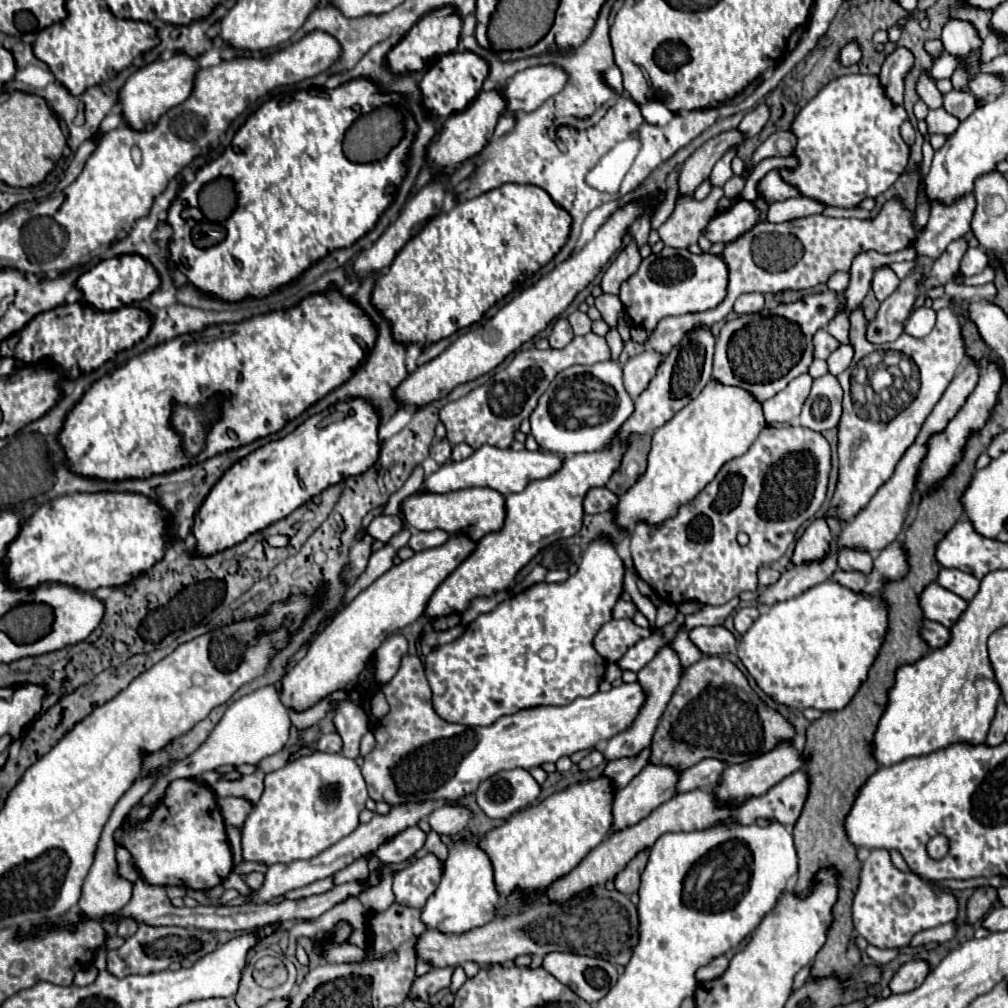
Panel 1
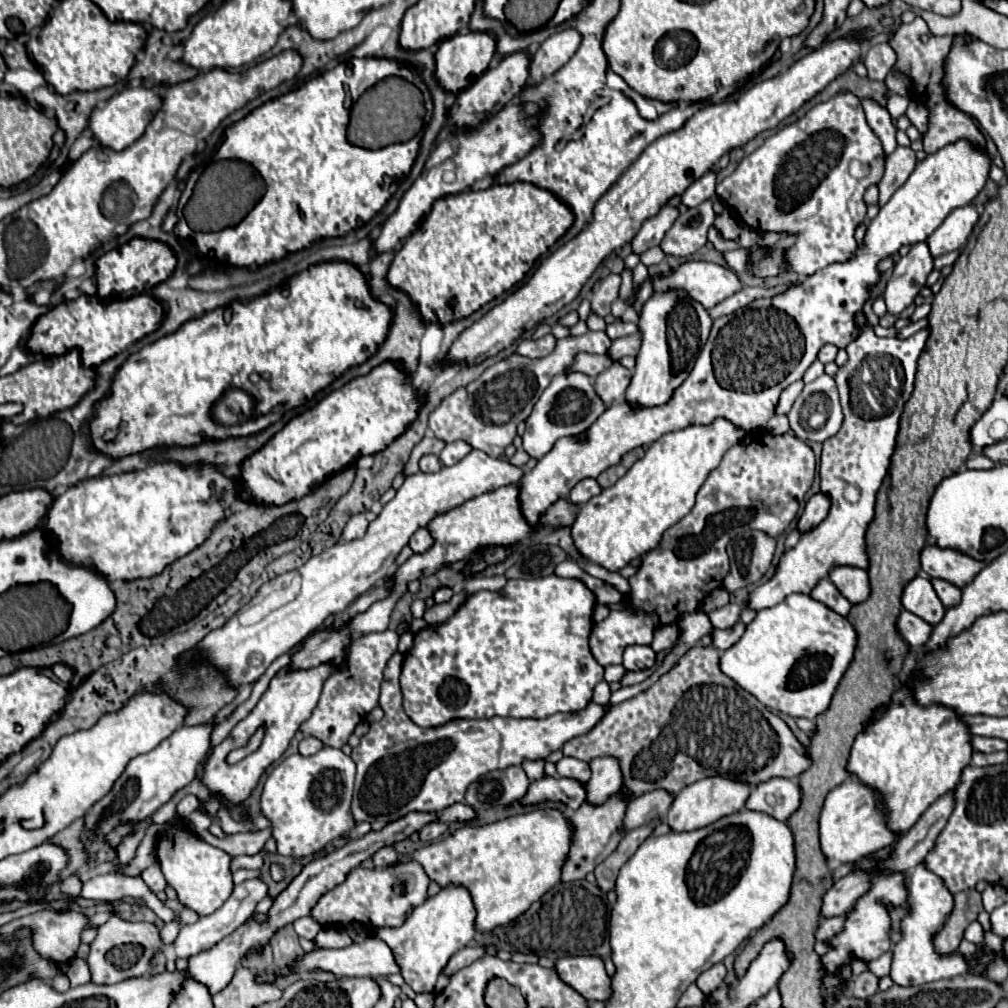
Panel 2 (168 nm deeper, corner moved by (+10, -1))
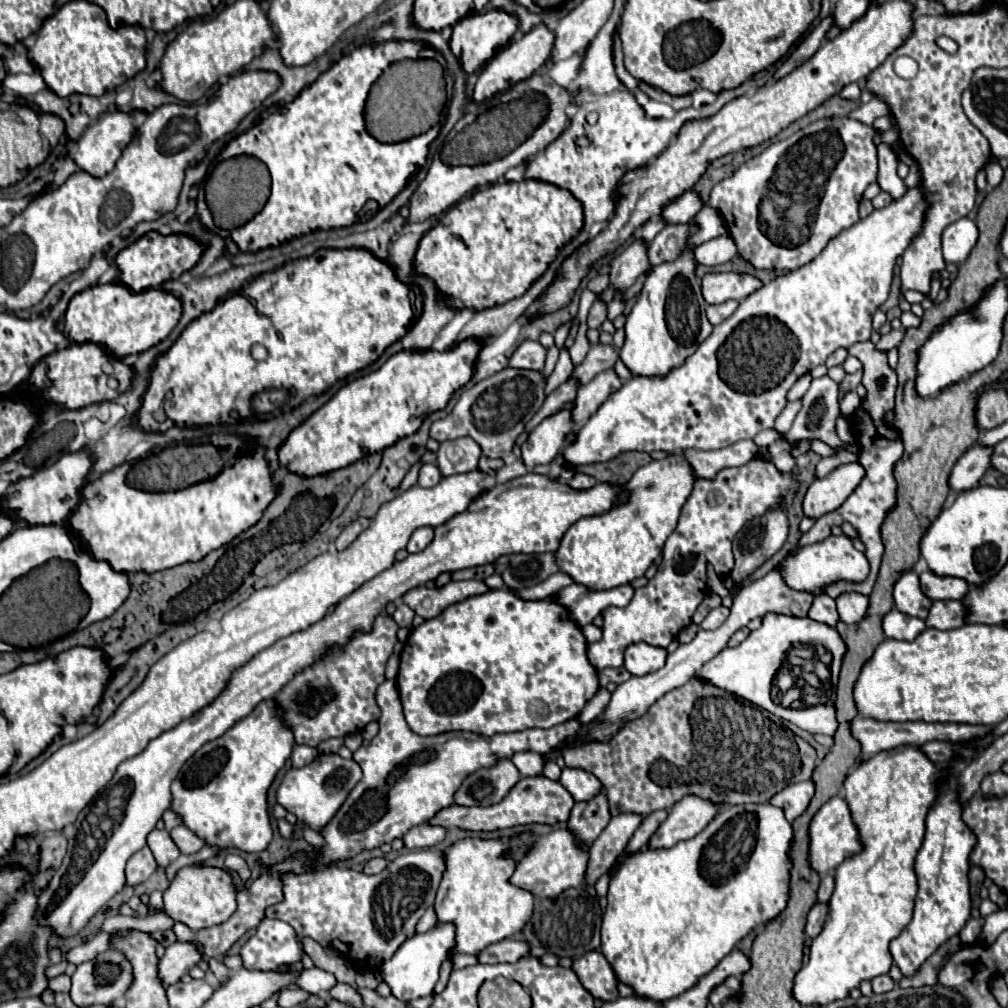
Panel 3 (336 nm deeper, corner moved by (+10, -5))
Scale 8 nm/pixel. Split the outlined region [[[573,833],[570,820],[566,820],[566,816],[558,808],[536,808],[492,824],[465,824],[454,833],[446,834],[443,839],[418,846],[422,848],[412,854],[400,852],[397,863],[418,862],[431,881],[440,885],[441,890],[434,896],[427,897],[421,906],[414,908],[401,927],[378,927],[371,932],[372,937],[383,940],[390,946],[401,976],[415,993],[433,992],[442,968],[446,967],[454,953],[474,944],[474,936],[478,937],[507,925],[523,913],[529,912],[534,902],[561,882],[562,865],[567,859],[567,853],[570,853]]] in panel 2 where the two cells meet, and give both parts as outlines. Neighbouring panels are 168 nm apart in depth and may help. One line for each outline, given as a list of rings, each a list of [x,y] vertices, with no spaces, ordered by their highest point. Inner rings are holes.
[[[536,808],[492,824],[483,826],[465,824],[454,833],[446,834],[443,839],[418,846],[422,848],[412,854],[400,852],[397,863],[418,862],[431,881],[437,882],[440,887],[446,887],[451,883],[466,887],[474,900],[477,912],[475,921],[477,933],[484,935],[529,912],[534,902],[540,900],[548,890],[561,882],[562,865],[567,859],[567,853],[570,853],[573,833],[574,828],[570,820],[566,820],[566,816],[558,808]]]
[[[451,883],[441,887],[438,893],[427,897],[421,906],[414,908],[401,927],[378,927],[371,935],[390,946],[401,976],[415,993],[430,993],[434,991],[441,970],[446,967],[451,956],[476,942],[474,936],[479,936],[475,923],[476,916],[470,891],[460,884]]]

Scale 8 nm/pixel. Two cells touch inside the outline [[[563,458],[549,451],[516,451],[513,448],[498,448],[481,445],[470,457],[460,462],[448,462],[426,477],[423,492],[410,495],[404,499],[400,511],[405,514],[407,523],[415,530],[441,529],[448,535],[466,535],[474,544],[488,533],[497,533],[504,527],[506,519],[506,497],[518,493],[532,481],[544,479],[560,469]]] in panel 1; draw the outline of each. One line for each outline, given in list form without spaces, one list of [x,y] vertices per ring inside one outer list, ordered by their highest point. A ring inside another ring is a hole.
[[[481,445],[470,457],[460,462],[448,462],[426,477],[423,492],[433,494],[446,494],[451,491],[458,491],[473,487],[490,487],[510,496],[511,493],[518,493],[532,481],[544,479],[560,469],[563,458],[549,451],[538,450],[528,451],[523,449],[516,451],[513,448],[498,448],[491,445]]]
[[[473,487],[446,494],[419,492],[404,499],[400,511],[415,530],[441,529],[448,535],[466,535],[474,544],[488,533],[497,533],[506,519],[506,496],[490,487]]]

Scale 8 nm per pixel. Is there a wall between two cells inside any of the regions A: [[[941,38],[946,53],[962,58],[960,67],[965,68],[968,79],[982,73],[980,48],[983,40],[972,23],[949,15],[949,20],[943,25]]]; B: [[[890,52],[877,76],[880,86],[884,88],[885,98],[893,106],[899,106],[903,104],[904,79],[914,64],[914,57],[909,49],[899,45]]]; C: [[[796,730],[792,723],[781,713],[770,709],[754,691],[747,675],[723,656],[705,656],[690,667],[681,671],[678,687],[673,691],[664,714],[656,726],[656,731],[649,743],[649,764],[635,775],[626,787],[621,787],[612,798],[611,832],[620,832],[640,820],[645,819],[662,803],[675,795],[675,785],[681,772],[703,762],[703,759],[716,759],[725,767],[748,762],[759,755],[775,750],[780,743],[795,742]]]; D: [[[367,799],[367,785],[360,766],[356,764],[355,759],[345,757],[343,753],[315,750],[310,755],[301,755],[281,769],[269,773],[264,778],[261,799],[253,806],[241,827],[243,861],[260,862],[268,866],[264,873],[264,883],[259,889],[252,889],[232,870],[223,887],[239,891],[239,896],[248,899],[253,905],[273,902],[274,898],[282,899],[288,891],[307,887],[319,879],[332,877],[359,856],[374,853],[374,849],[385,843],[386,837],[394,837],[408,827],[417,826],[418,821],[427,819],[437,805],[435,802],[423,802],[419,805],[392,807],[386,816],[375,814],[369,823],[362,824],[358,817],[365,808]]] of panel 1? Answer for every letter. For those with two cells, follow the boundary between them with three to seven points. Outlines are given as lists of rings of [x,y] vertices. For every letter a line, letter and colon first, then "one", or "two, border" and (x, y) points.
A: one
B: one
C: two, border (649, 764), (665, 765), (680, 772)
D: two, border (361, 824), (352, 832), (310, 858), (282, 863), (277, 862), (268, 866)

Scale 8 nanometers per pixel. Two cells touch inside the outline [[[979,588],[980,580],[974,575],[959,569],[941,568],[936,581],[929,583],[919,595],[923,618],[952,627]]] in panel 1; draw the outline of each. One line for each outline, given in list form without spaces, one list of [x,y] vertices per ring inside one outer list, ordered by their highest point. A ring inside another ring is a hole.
[[[941,568],[936,578],[941,587],[959,595],[964,601],[972,601],[980,588],[980,580],[959,569]]]
[[[934,581],[921,591],[919,604],[923,618],[937,621],[944,627],[950,628],[956,623],[968,602]]]

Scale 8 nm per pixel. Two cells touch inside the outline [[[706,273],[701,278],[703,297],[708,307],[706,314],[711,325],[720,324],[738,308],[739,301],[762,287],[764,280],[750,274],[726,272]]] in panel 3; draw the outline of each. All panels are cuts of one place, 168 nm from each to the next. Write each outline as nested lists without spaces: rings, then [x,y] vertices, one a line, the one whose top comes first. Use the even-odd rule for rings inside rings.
[[[726,272],[706,273],[701,278],[703,297],[708,305],[722,304],[728,300],[742,301],[762,287],[764,280],[750,274]]]
[[[728,300],[722,304],[708,305],[706,314],[711,325],[720,324],[738,308],[739,301]]]

